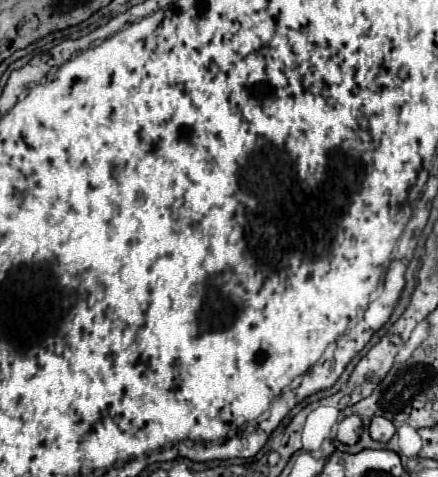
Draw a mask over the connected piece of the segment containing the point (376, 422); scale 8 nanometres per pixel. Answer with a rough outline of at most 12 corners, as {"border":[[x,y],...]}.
{"border":[[382,416],[370,420],[370,436],[388,442],[396,432],[394,424]]}

